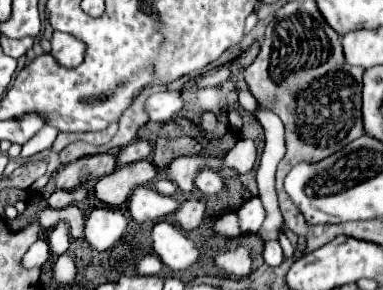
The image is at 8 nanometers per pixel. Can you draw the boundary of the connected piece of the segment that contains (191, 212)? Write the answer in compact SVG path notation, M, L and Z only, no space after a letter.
M187 199L173 213L173 221L185 231L194 230L203 223L206 209L207 205L201 199Z

